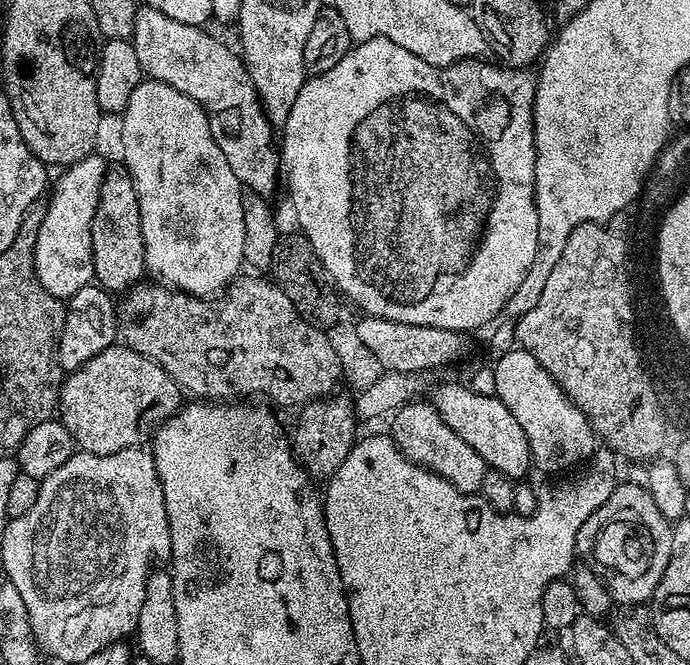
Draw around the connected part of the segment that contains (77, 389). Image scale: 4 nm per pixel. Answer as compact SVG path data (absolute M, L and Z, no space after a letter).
M117 342L102 350L102 354L94 354L90 362L63 377L58 388L58 419L66 426L66 430L70 430L73 445L79 451L99 456L118 454L118 450L134 448L141 443L140 423L147 412L154 424L163 422L182 407L180 396L182 397L182 390L172 381L170 374L162 370L160 364Z

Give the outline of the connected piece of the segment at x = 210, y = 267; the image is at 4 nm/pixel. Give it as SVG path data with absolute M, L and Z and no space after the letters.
M144 78L119 120L123 167L138 194L147 275L195 297L223 293L245 263L244 188L210 134L208 113L174 86Z

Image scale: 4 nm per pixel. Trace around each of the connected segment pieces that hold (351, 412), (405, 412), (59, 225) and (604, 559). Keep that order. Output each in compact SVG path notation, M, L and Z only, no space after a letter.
M340 395L324 396L303 405L299 409L300 417L296 420L296 429L290 432L293 456L316 482L327 481L328 477L336 473L338 466L346 462L346 454L350 454L358 439L358 417L353 397Z
M411 402L395 410L391 417L391 435L400 448L400 452L406 458L410 458L423 468L429 468L434 474L446 478L450 486L454 486L463 492L479 493L482 486L482 478L490 470L488 465L478 454L478 450L473 450L467 442L462 442L446 422L442 422L442 414L431 402Z
M99 154L87 156L67 165L47 193L48 205L43 205L44 217L34 246L34 270L38 282L59 300L67 301L68 297L78 294L82 286L93 283L92 223L105 171L106 165Z
M617 483L614 494L610 494L610 498L582 522L582 530L578 530L576 539L579 559L599 576L611 599L620 606L647 605L651 601L670 562L671 549L672 524L662 510L658 510L643 483Z

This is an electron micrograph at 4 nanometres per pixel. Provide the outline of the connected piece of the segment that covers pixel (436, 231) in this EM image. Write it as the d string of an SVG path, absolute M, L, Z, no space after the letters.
M379 36L369 40L361 40L353 43L346 58L334 66L334 70L326 70L326 74L308 76L304 81L302 90L298 90L298 98L294 98L294 106L290 106L290 114L286 118L282 129L282 139L279 141L280 159L283 171L288 176L288 192L292 195L292 208L296 211L296 220L299 231L314 246L314 254L322 262L322 266L327 270L328 277L345 297L356 300L356 304L361 309L361 313L370 316L381 316L394 322L406 322L414 326L434 326L442 330L454 330L455 332L471 333L471 328L480 328L483 324L491 325L503 313L506 302L518 290L522 278L526 278L526 270L530 270L530 262L534 262L534 254L538 250L538 210L536 209L536 195L534 194L534 162L536 161L536 147L534 146L534 132L532 122L532 107L536 97L536 76L528 68L509 68L501 66L499 63L483 64L483 59L460 60L457 64L451 64L448 68L436 68L430 62L422 62L410 50L402 50L394 42Z

